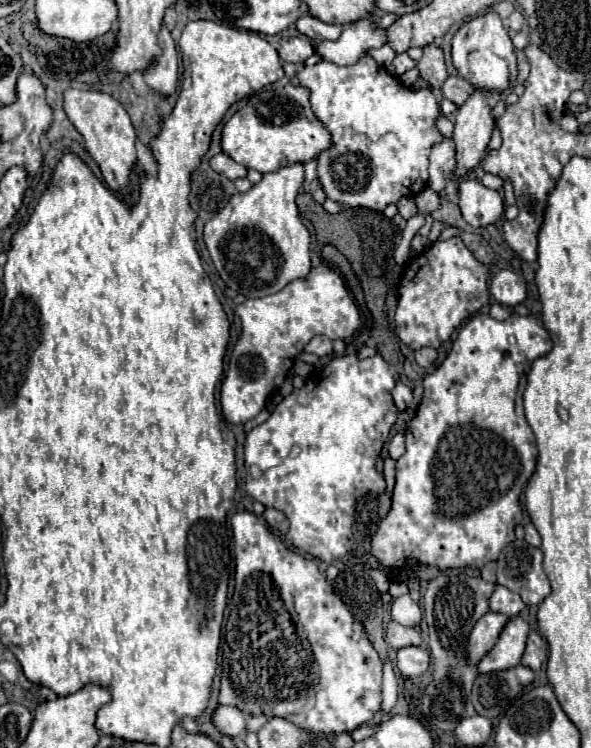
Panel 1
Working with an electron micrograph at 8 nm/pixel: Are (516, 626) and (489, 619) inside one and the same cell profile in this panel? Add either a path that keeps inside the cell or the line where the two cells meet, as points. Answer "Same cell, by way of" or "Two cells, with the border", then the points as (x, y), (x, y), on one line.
Two cells, with the border (475, 667), (492, 650), (509, 617)

